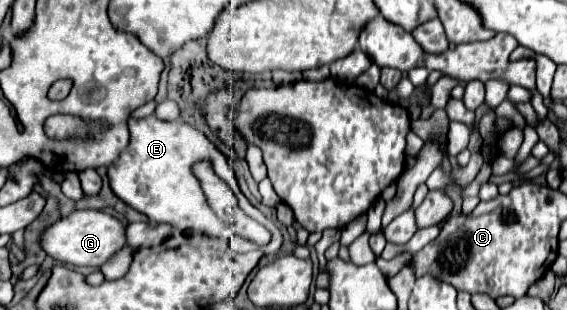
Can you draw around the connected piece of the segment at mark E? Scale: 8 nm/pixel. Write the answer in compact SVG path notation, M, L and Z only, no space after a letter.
M155 114L141 118L141 120L129 120L129 146L119 154L119 158L107 168L107 178L113 194L121 198L125 204L135 208L137 212L145 214L149 220L157 224L173 224L181 230L197 230L211 236L223 236L221 220L217 214L209 208L205 194L197 182L197 178L191 174L191 164L203 158L209 158L213 164L213 170L231 186L235 196L239 198L241 210L261 222L271 232L271 242L267 244L267 254L275 254L281 248L283 236L279 228L265 218L251 202L241 194L235 174L231 166L227 164L225 154L195 126L179 120L159 120Z

